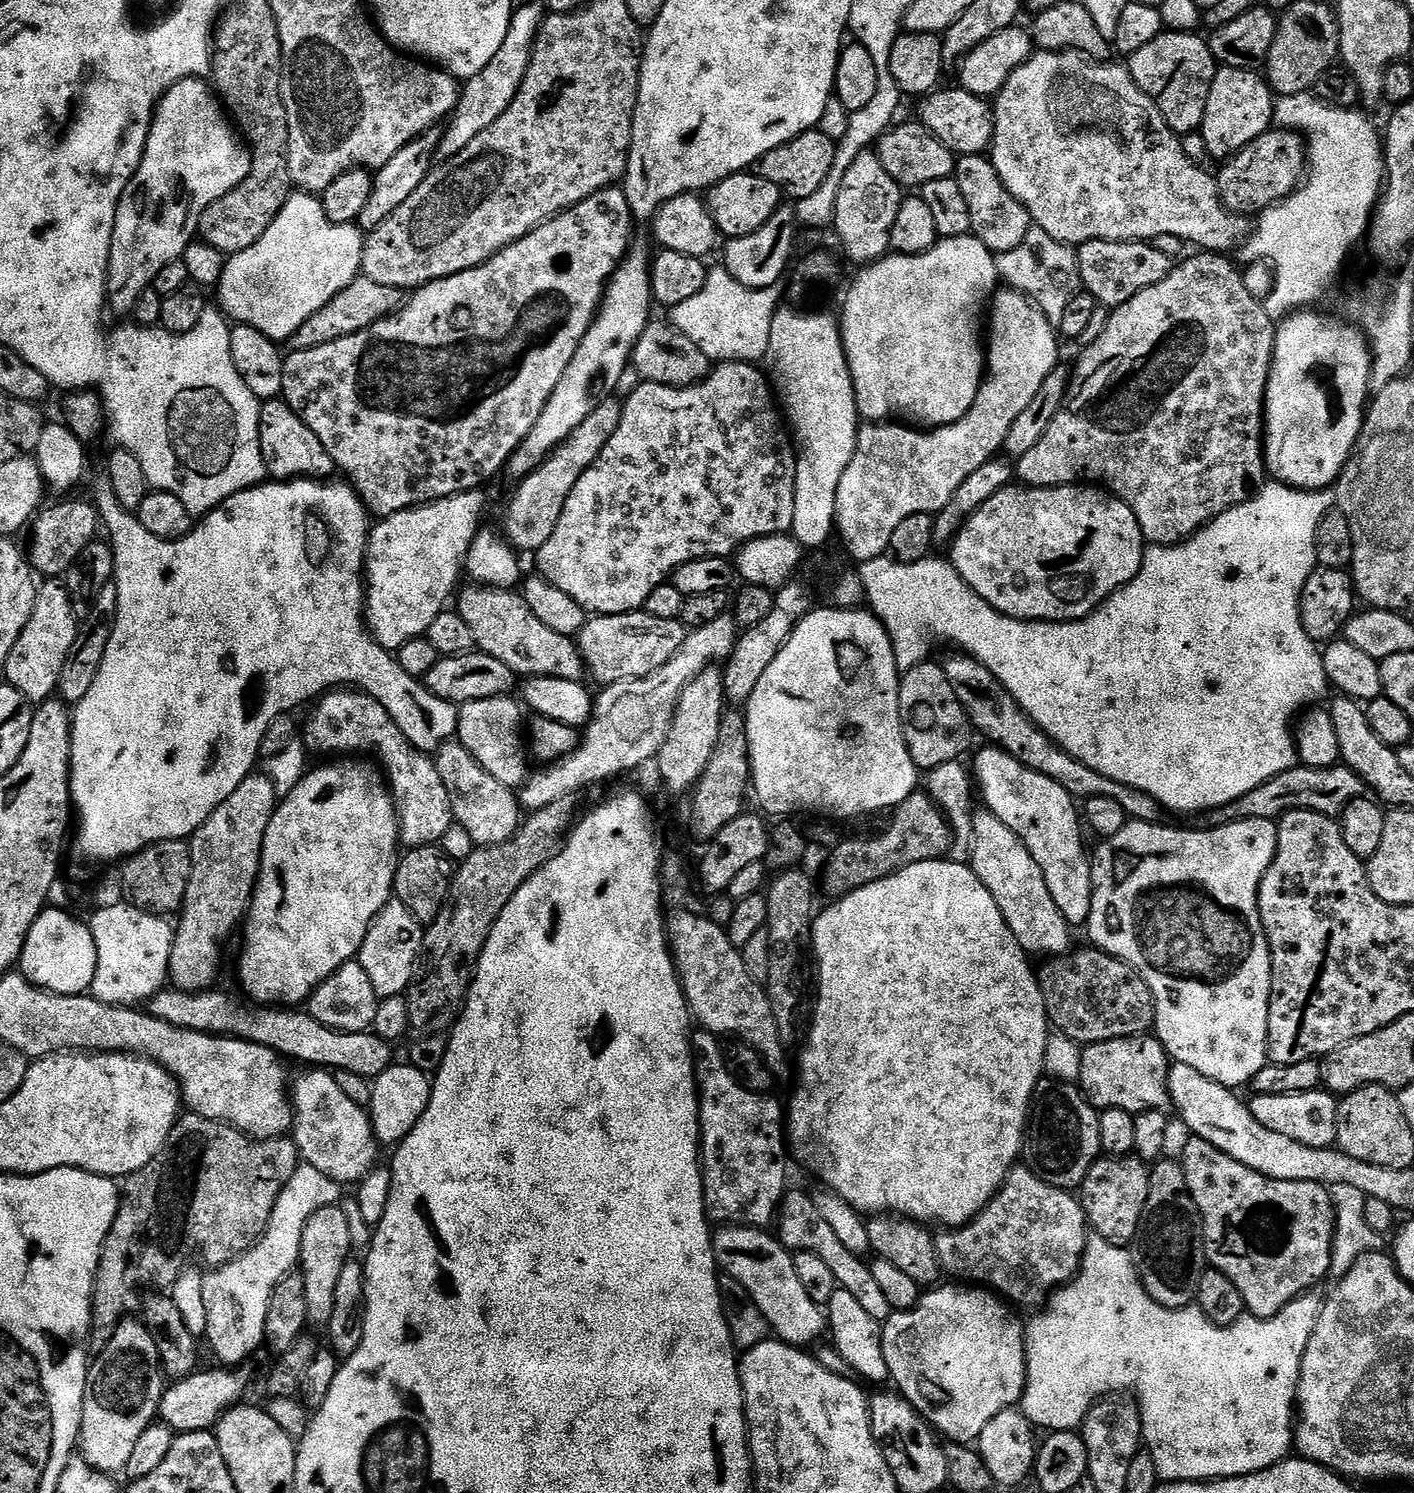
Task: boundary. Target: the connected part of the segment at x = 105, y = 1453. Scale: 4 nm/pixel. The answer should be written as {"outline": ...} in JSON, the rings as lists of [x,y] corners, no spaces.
{"outline":[[[121,1319],[110,1342],[99,1349],[100,1357],[95,1357],[88,1369],[88,1393],[84,1396],[80,1423],[79,1455],[94,1470],[109,1474],[123,1473],[134,1442],[157,1419],[166,1387],[158,1347],[147,1326],[139,1319],[128,1319]]]}

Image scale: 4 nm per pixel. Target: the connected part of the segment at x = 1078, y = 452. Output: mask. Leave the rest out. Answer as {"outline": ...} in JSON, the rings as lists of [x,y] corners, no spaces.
{"outline":[[[1203,250],[1181,259],[1162,282],[1146,286],[1142,294],[1134,294],[1130,302],[1111,309],[1109,321],[1102,334],[1092,345],[1080,353],[1080,361],[1070,372],[1068,396],[1063,406],[1054,414],[1054,422],[1042,434],[1042,439],[1027,454],[1018,457],[1014,472],[1021,485],[1029,488],[1061,488],[1064,484],[1073,486],[1099,486],[1118,497],[1138,518],[1145,541],[1153,544],[1181,544],[1194,533],[1205,528],[1214,518],[1226,510],[1246,502],[1256,495],[1266,483],[1264,466],[1264,391],[1268,385],[1268,375],[1272,369],[1272,355],[1276,345],[1277,321],[1264,309],[1261,297],[1256,297],[1248,289],[1244,276],[1228,261],[1227,255]]]}

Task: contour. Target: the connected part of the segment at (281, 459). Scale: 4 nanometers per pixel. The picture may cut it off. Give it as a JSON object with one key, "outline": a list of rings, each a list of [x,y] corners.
{"outline":[[[283,398],[265,400],[260,405],[260,425],[258,426],[258,442],[262,450],[262,462],[266,466],[268,476],[273,481],[309,480],[327,481],[331,472],[337,471],[334,458],[326,454],[326,446],[318,442],[314,430],[290,410],[290,406]]]}

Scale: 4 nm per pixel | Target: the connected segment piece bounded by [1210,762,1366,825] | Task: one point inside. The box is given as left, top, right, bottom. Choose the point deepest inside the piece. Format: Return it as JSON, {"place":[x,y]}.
{"place":[1327,791]}

